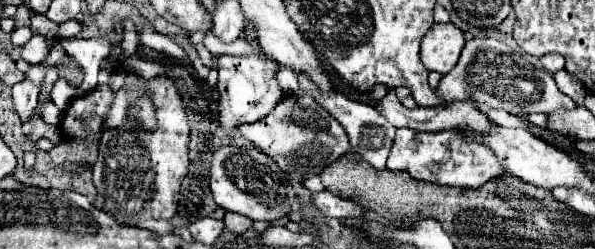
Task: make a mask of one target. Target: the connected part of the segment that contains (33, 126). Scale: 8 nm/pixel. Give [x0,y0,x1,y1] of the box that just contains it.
[23,113,59,145]

